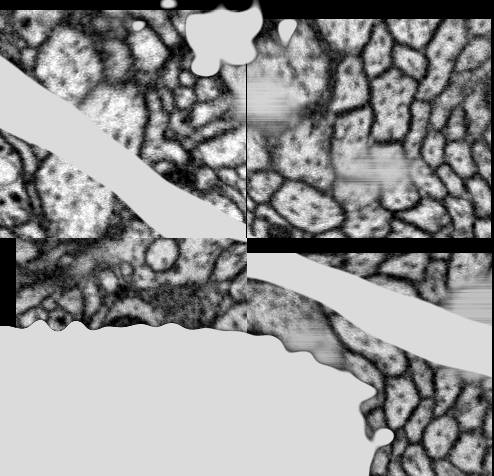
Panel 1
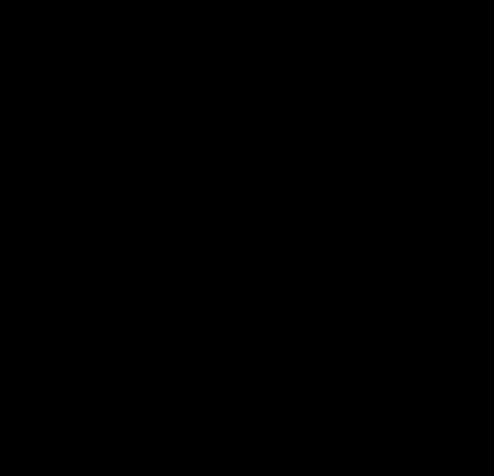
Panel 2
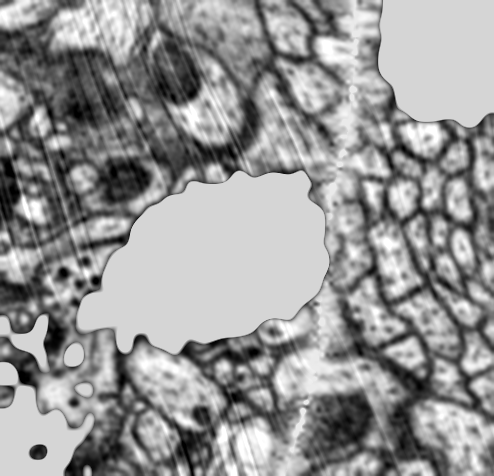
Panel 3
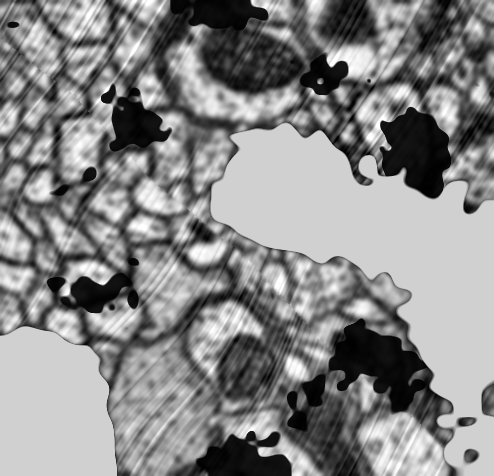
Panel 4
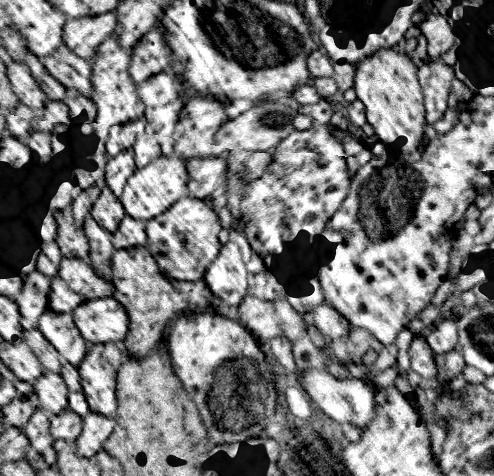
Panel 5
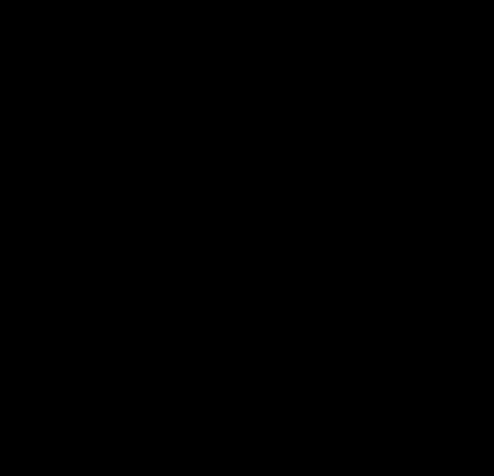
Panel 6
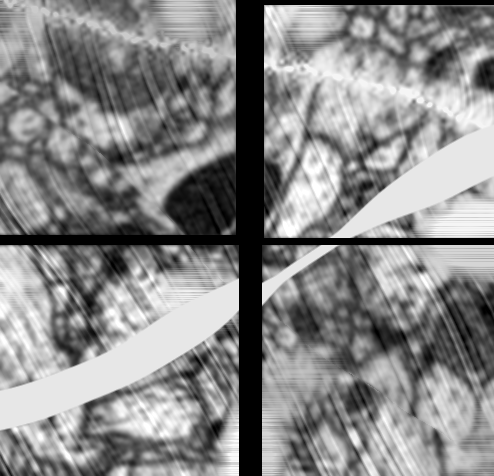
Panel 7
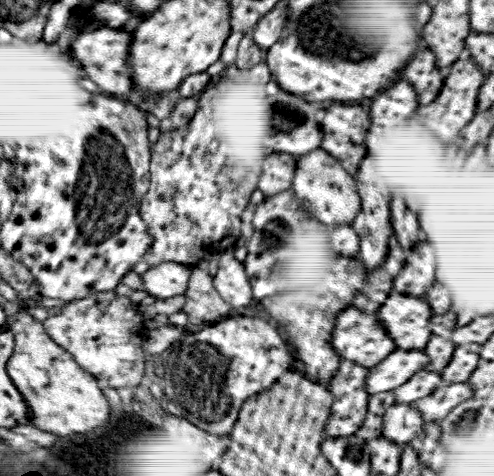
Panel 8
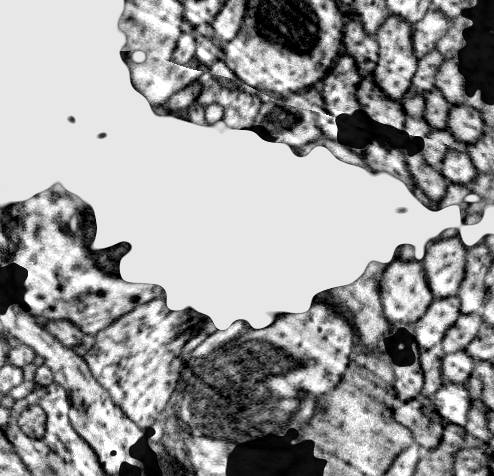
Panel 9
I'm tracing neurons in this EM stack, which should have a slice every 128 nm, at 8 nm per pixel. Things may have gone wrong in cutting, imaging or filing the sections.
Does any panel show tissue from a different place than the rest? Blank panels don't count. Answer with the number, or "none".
7

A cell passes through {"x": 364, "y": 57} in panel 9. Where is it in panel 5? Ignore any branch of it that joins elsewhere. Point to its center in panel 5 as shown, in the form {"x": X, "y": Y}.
{"x": 147, "y": 56}

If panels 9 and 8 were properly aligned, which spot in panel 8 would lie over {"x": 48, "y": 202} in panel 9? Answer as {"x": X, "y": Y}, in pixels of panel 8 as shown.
{"x": 53, "y": 162}

